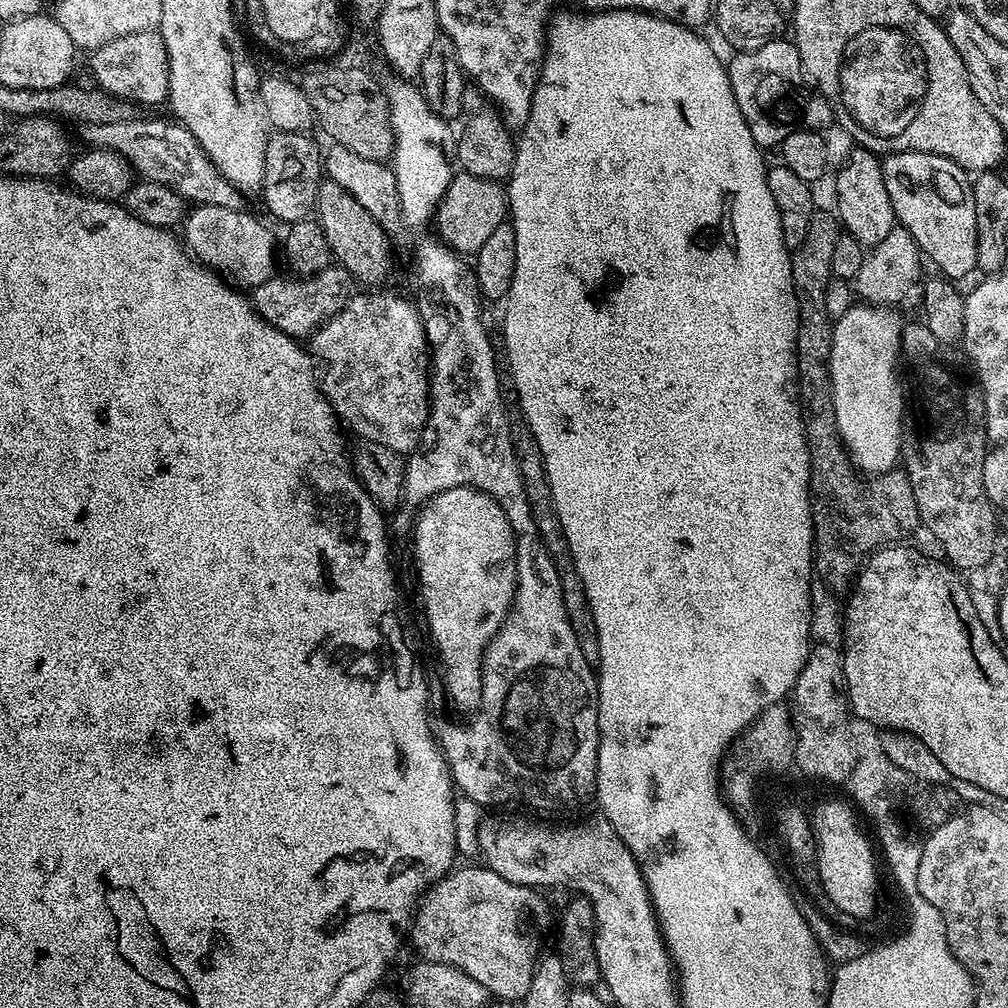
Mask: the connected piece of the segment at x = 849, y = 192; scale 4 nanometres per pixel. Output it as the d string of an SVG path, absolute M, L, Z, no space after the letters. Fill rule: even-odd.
M859 146L853 149L845 158L844 165L841 166L840 173L834 181L834 212L845 233L851 235L859 244L871 246L882 242L882 238L886 238L886 234L890 234L890 230L897 227L898 221L894 214L894 206L890 202L890 194L886 194L886 182L880 169L881 157Z

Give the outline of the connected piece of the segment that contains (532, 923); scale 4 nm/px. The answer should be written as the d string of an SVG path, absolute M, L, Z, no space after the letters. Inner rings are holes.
M487 866L479 867L457 867L447 876L437 880L423 896L419 897L410 921L410 940L412 936L412 944L416 947L417 954L427 963L449 964L470 974L470 978L474 978L476 982L482 982L489 997L495 998L497 1001L520 1002L530 990L536 961L542 955L540 947L546 943L542 930L550 929L542 926L536 930L536 920L532 920L532 916L530 918L526 916L526 920L520 926L520 920L516 920L512 916L512 908L504 908L506 878L502 878Z

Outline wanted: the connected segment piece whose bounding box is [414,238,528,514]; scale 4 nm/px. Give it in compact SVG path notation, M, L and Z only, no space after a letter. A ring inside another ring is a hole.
M433 238L433 240L424 240L416 248L416 276L420 279L420 284L424 287L424 292L420 292L414 296L416 311L420 313L420 321L424 327L424 333L428 339L430 349L430 364L432 360L432 368L430 367L430 407L428 410L428 420L424 424L424 431L420 433L420 442L416 447L420 452L424 452L424 460L428 460L428 464L436 464L436 468L440 468L440 472L436 472L436 476L440 476L440 484L455 484L456 480L472 480L472 488L485 492L488 496L494 497L496 501L506 511L512 514L528 514L528 508L525 508L524 499L528 497L526 491L525 477L520 477L520 464L516 461L516 452L512 449L512 428L508 425L508 412L504 409L504 396L500 393L500 376L496 373L496 352L492 349L492 340L488 337L488 332L484 329L484 324L480 321L480 303L482 303L480 295L480 286L476 282L476 273L470 267L469 261L463 255L456 252L452 247L448 247L443 240Z

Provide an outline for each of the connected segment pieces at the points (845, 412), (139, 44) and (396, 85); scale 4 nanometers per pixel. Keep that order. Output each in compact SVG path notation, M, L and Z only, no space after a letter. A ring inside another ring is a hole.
M860 302L835 321L828 359L834 418L848 457L864 474L893 471L901 459L902 421L906 416L896 381L896 360L898 364L901 352L902 319L891 307Z
M146 30L118 37L91 53L90 72L101 91L137 105L163 105L169 90L169 58L159 31Z
M393 78L384 80L385 98L391 108L393 138L395 144L390 157L391 167L396 174L400 219L412 228L424 228L433 223L437 205L451 185L454 164L436 143L439 140L453 139L454 128L447 119L440 117L429 106L427 98L411 79ZM452 164L453 168L452 168Z

